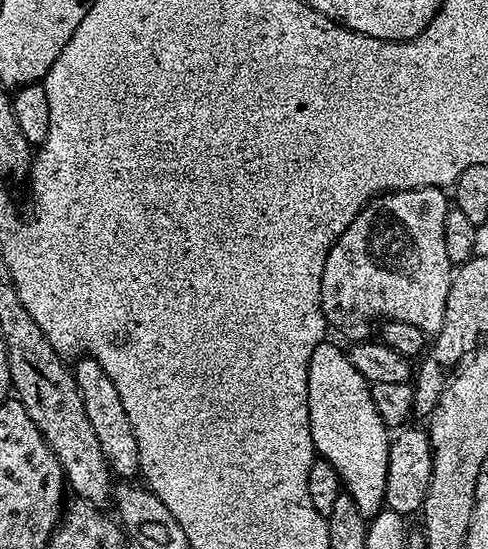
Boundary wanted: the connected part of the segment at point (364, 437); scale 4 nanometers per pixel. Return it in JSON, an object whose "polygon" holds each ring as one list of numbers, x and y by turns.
{"polygon":[[322,342,315,346,307,366,307,406,314,453,331,462,341,479,344,495,355,502,359,514,372,518,385,507,387,454,390,429,379,418,371,402,370,383,351,366,348,355,337,344]]}

